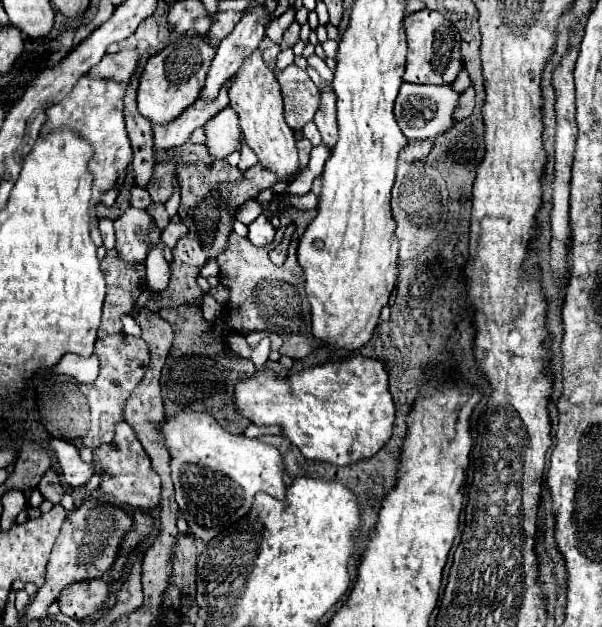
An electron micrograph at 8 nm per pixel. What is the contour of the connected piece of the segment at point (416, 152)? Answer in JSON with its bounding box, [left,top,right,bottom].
[400,140,434,162]

